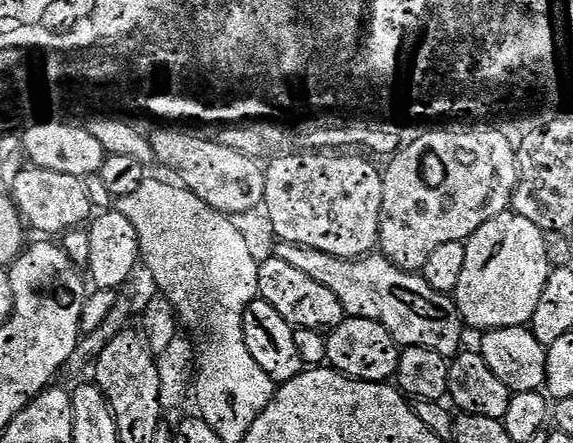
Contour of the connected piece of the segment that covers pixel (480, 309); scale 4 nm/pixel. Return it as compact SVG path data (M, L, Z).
M505 212L479 226L467 239L466 264L462 267L462 276L458 276L454 297L460 317L471 329L473 326L477 332L483 332L506 326L528 326L531 323L534 308L538 308L538 300L542 300L542 288L546 288L550 269L544 235L545 231L521 214Z

